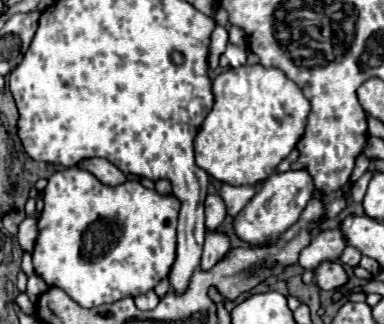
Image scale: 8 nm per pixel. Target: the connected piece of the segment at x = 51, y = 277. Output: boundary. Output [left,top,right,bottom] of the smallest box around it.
[32,167,180,307]

